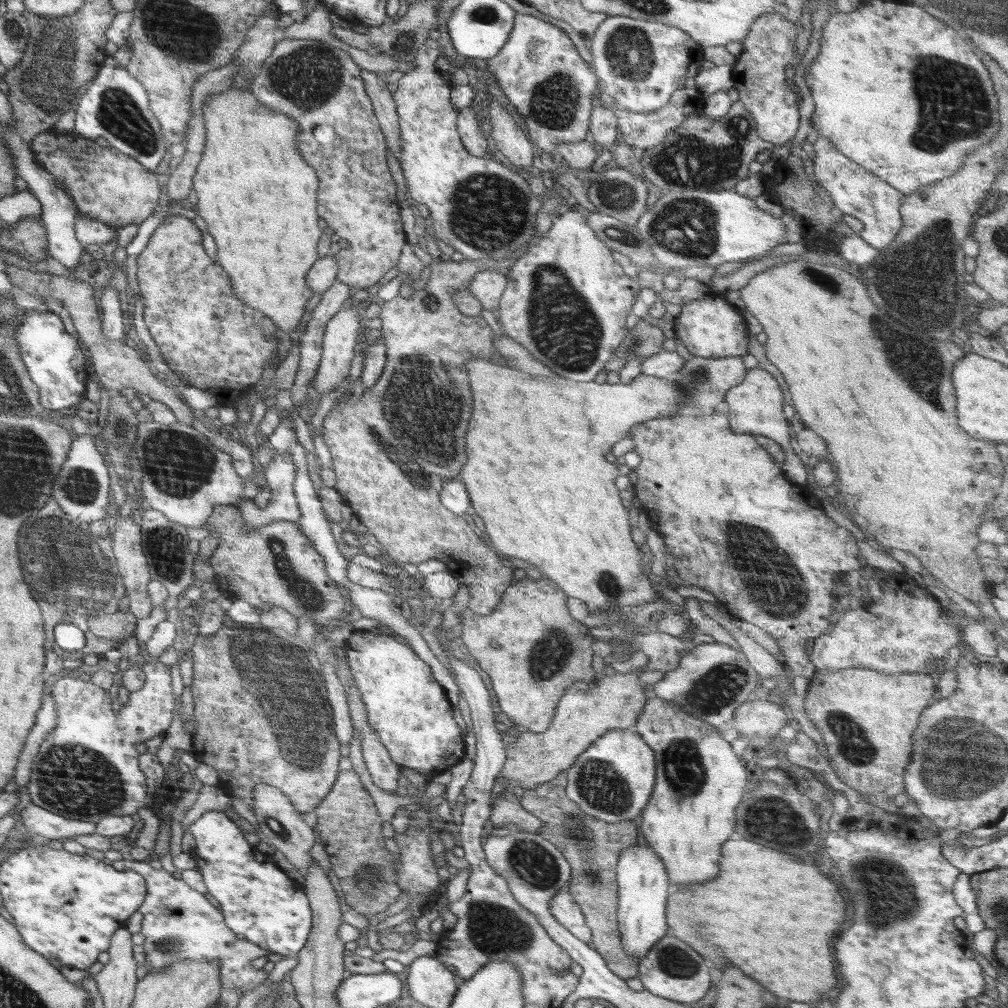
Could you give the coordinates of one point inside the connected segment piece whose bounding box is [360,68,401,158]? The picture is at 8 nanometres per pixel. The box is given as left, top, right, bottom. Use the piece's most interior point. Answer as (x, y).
(384, 107)

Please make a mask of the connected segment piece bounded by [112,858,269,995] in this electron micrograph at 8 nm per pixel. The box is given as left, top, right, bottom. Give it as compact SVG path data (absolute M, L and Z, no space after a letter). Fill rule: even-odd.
M117 858L112 861L112 866L119 871L137 872L145 878L148 892L140 907L141 933L144 936L141 951L146 953L144 964L150 966L150 973L166 969L174 961L220 961L222 987L237 988L244 995L266 983L269 974L252 966L256 958L266 955L266 951L244 938L238 940L236 933L224 924L225 918L222 918L220 909L214 908L204 894L194 890L183 880L176 880L165 869L154 869L150 865L150 859L138 861Z

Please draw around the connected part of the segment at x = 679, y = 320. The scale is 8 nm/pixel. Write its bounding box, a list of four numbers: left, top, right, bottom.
[673,293,749,358]

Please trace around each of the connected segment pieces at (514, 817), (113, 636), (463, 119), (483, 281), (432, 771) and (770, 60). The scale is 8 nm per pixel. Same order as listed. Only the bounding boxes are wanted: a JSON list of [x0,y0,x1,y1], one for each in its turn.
[[489,797,544,833],[90,608,137,642],[457,106,488,158],[467,270,506,311],[344,630,465,780],[732,11,803,145]]

